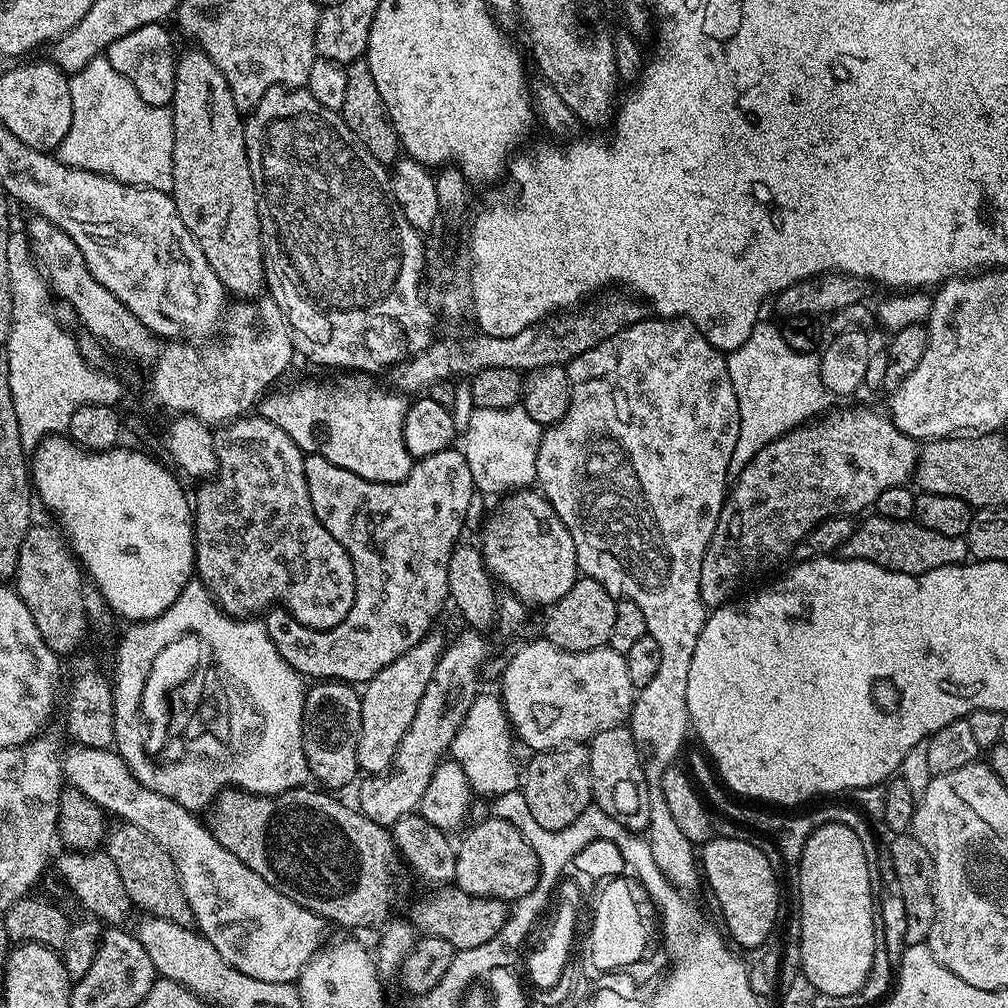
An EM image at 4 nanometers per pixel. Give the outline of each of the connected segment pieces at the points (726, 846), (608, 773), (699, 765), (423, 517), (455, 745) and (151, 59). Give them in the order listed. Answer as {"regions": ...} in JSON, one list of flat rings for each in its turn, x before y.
{"regions":[[[720,836,703,845,698,860,702,865,702,876,712,887,712,896,720,907,720,916,728,927,727,935,732,935,733,945,741,944,741,949,757,948,762,942,766,942,768,936,777,931,776,919,780,916,780,884,776,881,776,872,772,869,772,860,756,844,748,840,739,840,736,836]],[[619,724,610,730,602,730,587,741,588,757,590,758,590,786,595,807,601,808,614,822,618,822,631,832,643,833,650,822,650,794,648,793,648,774,645,761,640,761,642,749,632,736,631,728]],[[694,752,690,756,690,766,688,765,690,774,694,779,696,786,701,790,703,797,707,803,715,810,720,810,724,815,742,823,752,824,756,829,764,832,769,832,776,839,776,848,780,852,783,862,792,870,799,869,802,850,804,843,809,834,812,833,818,826,823,824,845,824,850,826,850,830,859,836,867,837,869,821,855,807,847,806,848,808,816,808,813,812,804,812,801,816,771,816,768,812,759,812,759,807,742,806,732,802,727,796,727,791,721,786,721,783,715,776,711,763,707,757,701,752]],[[453,446,438,450,438,454,419,457,408,477,397,484,358,478,358,474,350,474,350,470,342,470,334,466,334,462,326,462,326,458,315,454,305,455,304,469,306,490,310,490,310,502,318,522,330,530,352,559,356,597,350,614,333,628,321,630,288,622,284,633,278,636,278,647,288,665,305,678,335,678,353,686,363,686,433,631,435,624,432,623,439,618,444,603,449,603,447,566,451,552,461,539,460,531,474,497,470,466,466,466,463,451]],[[477,693,470,710,466,712,458,734,452,739,449,753,471,782,473,791,480,797,491,798,515,792,520,786,520,766,517,766,512,750,514,734,503,699,497,694]],[[163,23,138,26,138,30,130,30,130,34,122,34,122,38,110,42,106,53,110,66,114,66,114,70,142,94,142,102,159,108,168,108,174,98,178,55,177,49,172,49,171,34,164,27]]]}

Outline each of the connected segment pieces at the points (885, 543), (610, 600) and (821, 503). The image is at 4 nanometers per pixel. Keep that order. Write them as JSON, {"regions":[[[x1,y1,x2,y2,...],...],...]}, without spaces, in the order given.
{"regions":[[[868,515,863,517,864,521,861,519,857,523,854,534,850,534,840,548,839,555,843,559,874,562,886,570,911,576,921,576,942,566,963,564,969,559,968,541,963,536,947,536,926,530,926,526,917,524,915,519,891,520,885,516]],[[581,575,574,586,570,586,570,590,566,590,566,594,547,609,543,639,567,652,585,652,605,647,610,638,610,629,614,627,616,601,617,597,611,596,594,578]],[[844,408,841,412,832,410,815,422,805,423,771,440,765,448,758,450,758,454,754,454,742,474,735,477,720,511,718,526,710,538,710,546,702,558,700,589,705,608,711,610,729,603,747,580,770,571,787,556,791,557,797,542,823,520,829,520,832,516,855,517,856,512,871,509,882,490,899,488,913,479,918,455,917,441,902,434,902,430,894,426,891,415,881,412,875,412,872,408]]]}

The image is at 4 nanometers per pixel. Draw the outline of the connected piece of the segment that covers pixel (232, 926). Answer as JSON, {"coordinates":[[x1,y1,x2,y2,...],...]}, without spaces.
{"coordinates":[[72,746,62,756,64,762,64,778,71,787,77,788,86,798,104,809,105,813,112,812,125,824,138,826,138,830,148,832,156,839,158,846,170,854,170,862,174,862,174,870,180,879,182,894,186,898,189,910,192,911,192,920,201,936,204,936,234,970,242,974,250,974,250,978,258,978,258,982,278,982,292,984,299,981,300,973,312,957,325,947,324,935,330,929,329,921,324,917,298,906,298,902,290,902,286,894,274,890,266,878,258,878,246,862,242,862,203,823,200,824,193,813,188,812,171,800,163,797,146,786,142,786,134,778,134,774,126,766,126,762,114,750,106,748,81,748]]}

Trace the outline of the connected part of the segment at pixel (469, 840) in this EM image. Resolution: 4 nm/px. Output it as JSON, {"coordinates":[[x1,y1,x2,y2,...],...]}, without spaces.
{"coordinates":[[494,815,487,819,463,833,464,841,456,848,455,887,471,896,492,896,495,900,515,902,534,890,540,880,540,863,530,842,522,838,512,823]]}

